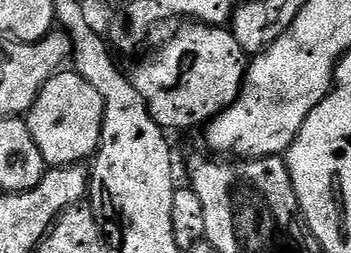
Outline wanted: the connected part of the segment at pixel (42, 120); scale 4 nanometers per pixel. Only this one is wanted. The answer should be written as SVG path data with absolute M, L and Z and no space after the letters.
M61 70L42 86L38 98L26 113L26 119L45 165L54 168L80 166L91 161L100 147L104 99L75 70Z

